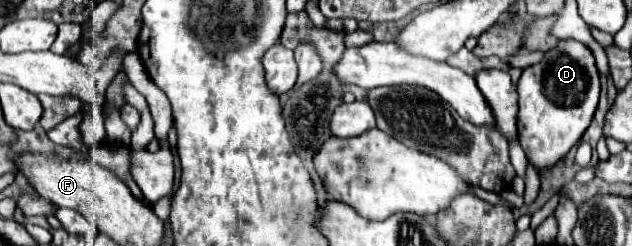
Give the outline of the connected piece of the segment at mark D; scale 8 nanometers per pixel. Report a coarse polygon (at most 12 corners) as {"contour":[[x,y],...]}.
{"contour":[[558,41],[518,81],[518,139],[536,169],[580,141],[600,75]]}

